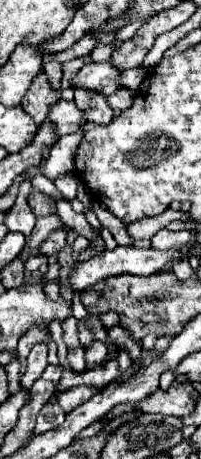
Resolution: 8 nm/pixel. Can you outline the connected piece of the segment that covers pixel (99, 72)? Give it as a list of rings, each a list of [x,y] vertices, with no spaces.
[[[109,61],[85,65],[69,79],[69,83],[71,83],[71,89],[89,89],[105,95],[111,95],[117,89],[121,89],[119,71],[113,69]]]

